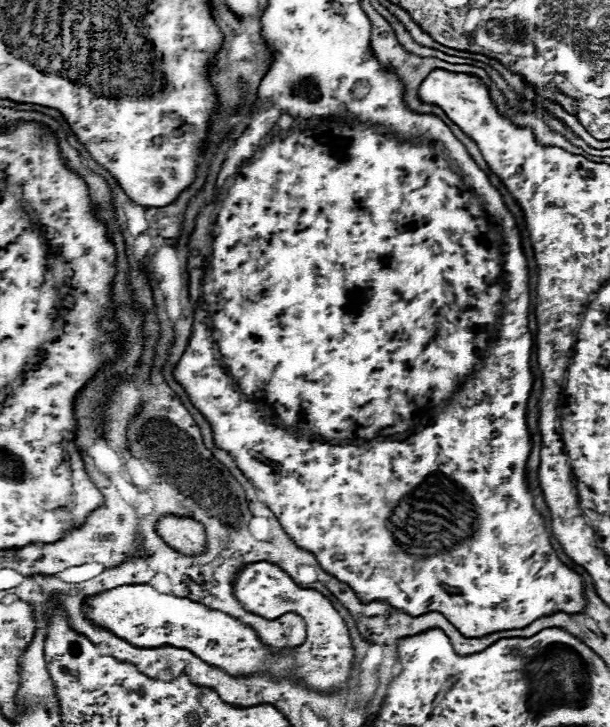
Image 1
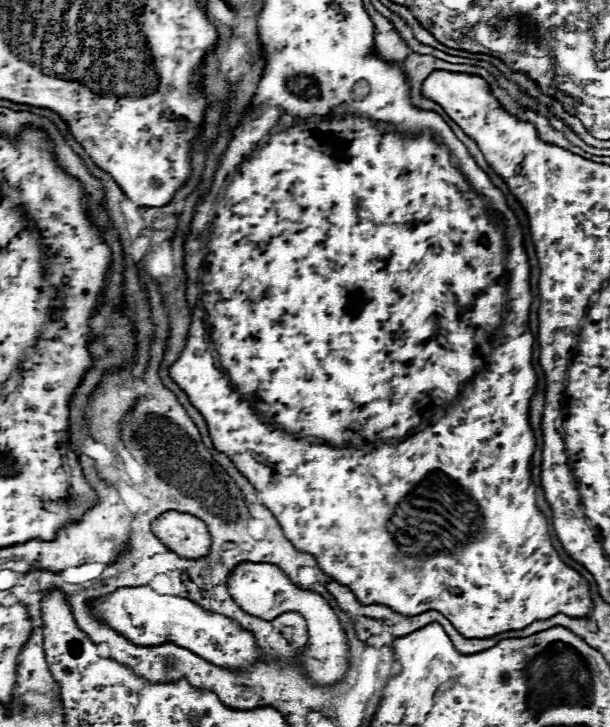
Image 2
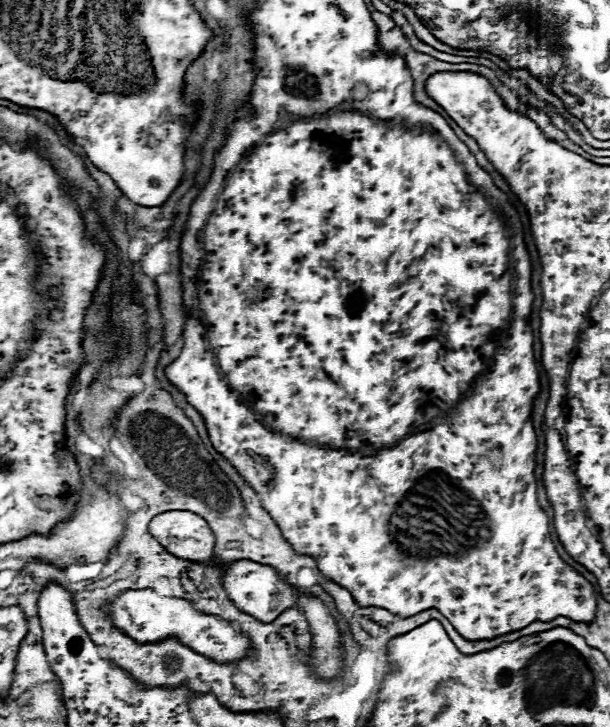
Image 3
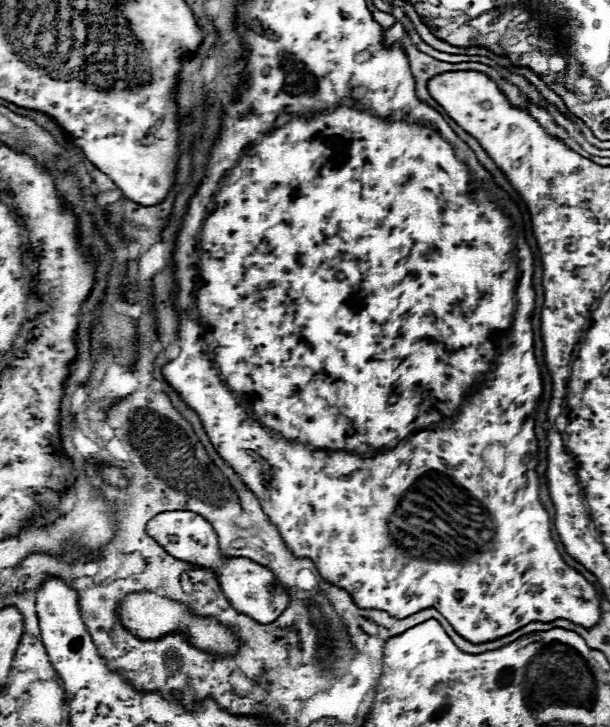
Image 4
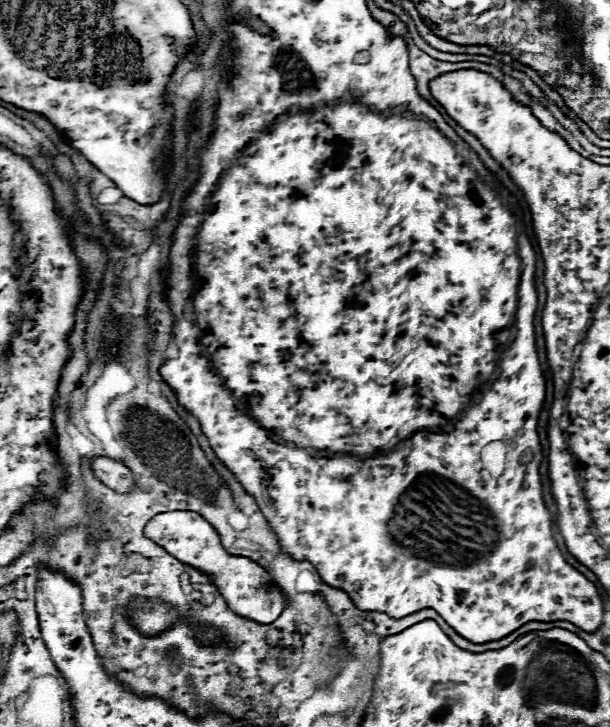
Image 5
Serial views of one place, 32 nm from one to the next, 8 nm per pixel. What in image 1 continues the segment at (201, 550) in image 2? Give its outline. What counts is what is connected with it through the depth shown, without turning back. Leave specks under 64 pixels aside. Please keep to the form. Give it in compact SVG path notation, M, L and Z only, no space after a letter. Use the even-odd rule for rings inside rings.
M162 516L156 524L158 536L176 552L186 556L196 556L206 550L206 530L204 526L188 516Z

